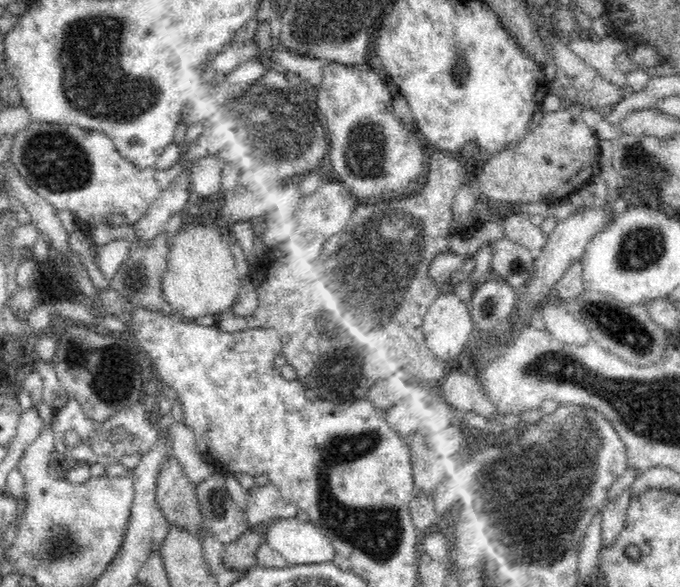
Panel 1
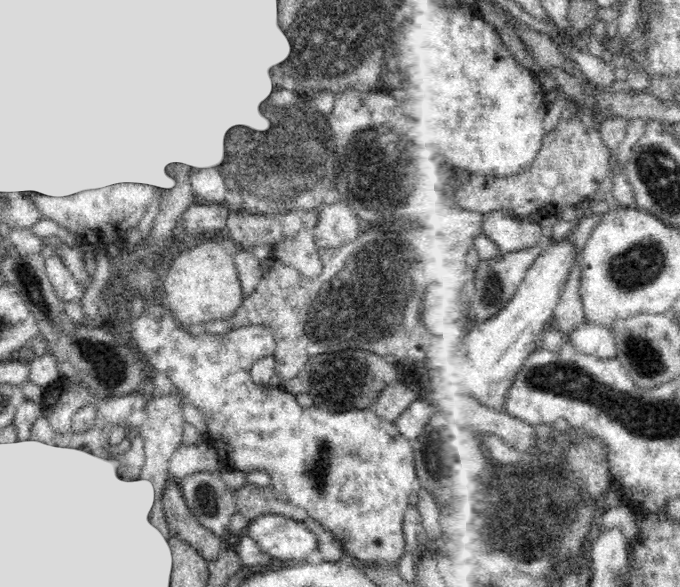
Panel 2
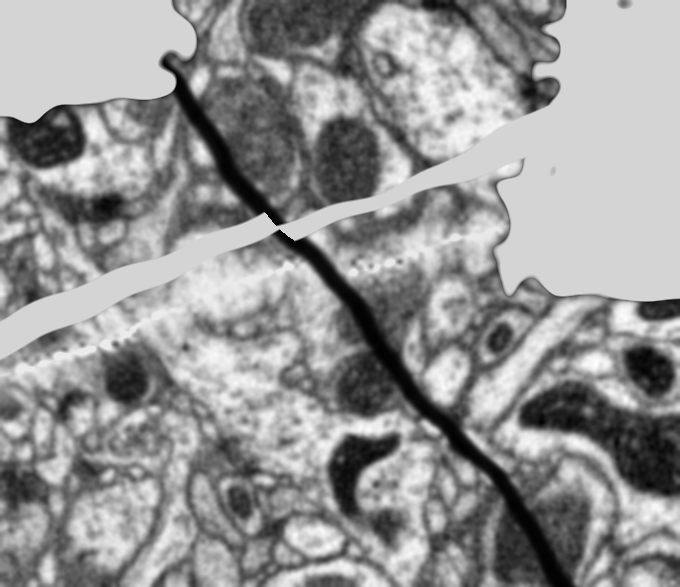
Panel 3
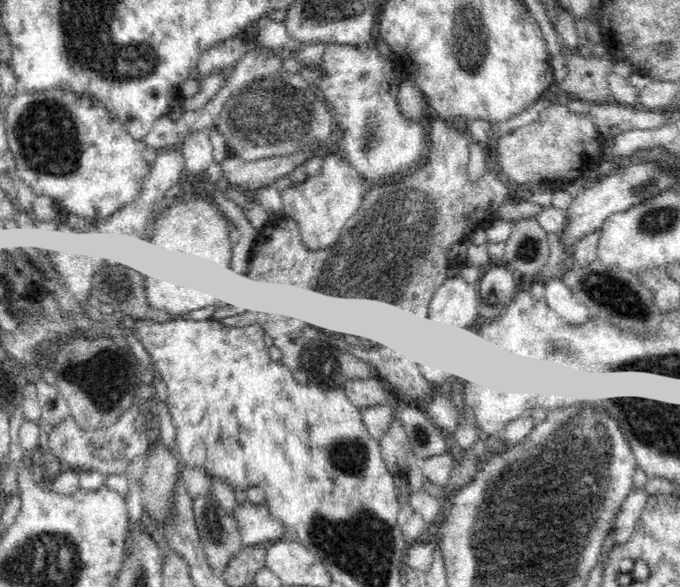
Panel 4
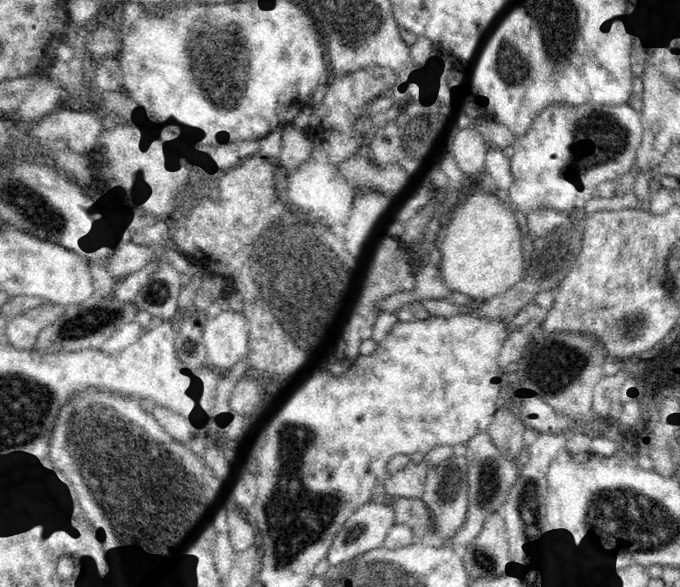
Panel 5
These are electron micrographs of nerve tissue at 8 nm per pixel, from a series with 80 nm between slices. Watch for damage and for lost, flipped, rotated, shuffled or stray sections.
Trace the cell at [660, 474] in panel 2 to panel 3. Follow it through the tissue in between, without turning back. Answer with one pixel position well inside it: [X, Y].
[677, 467]

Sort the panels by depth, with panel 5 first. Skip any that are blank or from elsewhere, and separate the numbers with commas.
5, 4, 1, 3, 2

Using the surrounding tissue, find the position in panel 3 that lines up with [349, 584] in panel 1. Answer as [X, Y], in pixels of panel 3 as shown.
[364, 577]

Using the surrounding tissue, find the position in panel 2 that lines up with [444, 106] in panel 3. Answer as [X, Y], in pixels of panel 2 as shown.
[463, 100]

